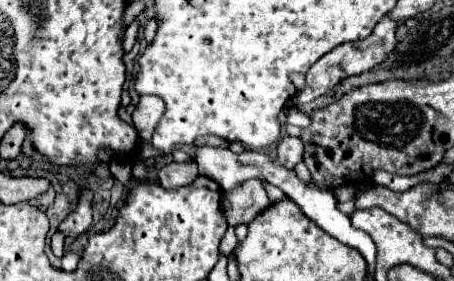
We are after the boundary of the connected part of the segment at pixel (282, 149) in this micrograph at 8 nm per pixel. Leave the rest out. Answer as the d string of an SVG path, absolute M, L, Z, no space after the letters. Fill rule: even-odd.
M285 136L277 146L277 160L283 168L293 170L303 160L303 142L301 142L301 138Z

